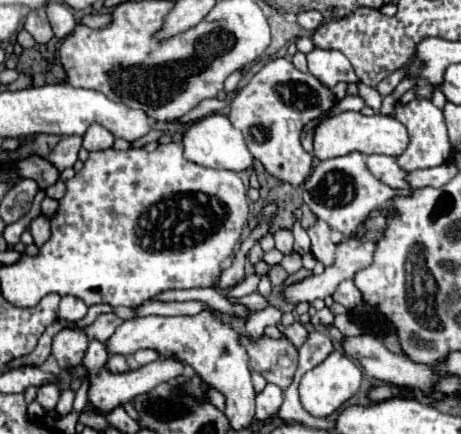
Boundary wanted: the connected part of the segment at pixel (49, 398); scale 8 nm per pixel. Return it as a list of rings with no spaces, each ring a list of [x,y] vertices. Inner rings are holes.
[[[51,383],[39,387],[37,389],[37,401],[41,403],[41,407],[45,411],[53,411],[55,405],[57,405],[57,401],[59,401],[59,389],[55,385],[51,385]]]

